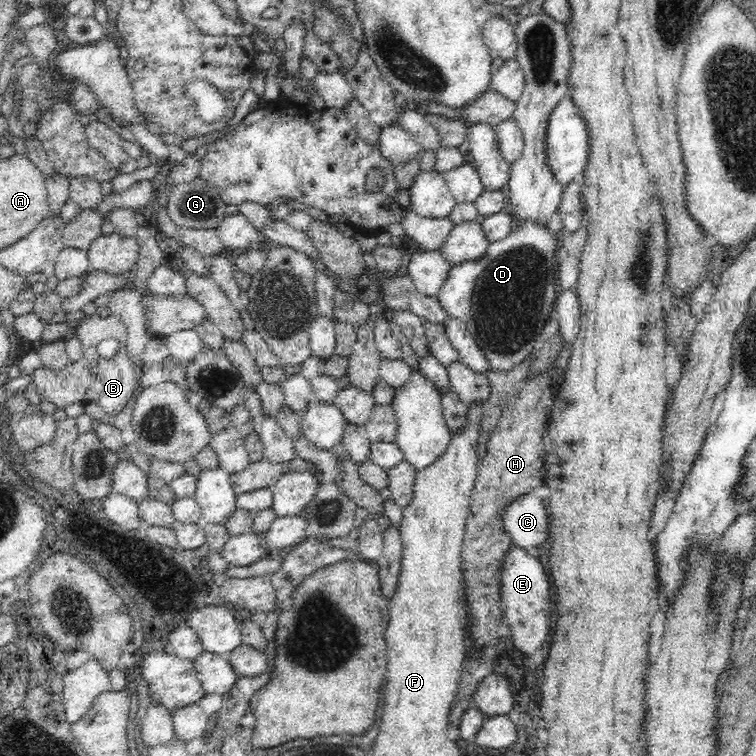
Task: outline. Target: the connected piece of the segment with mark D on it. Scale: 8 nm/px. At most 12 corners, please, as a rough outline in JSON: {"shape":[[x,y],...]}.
{"shape":[[520,220],[437,297],[490,371],[537,348],[558,235]]}

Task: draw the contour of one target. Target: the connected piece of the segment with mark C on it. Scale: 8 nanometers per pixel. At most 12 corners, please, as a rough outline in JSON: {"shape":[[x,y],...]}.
{"shape":[[528,493],[504,512],[513,545],[549,539],[547,502]]}

